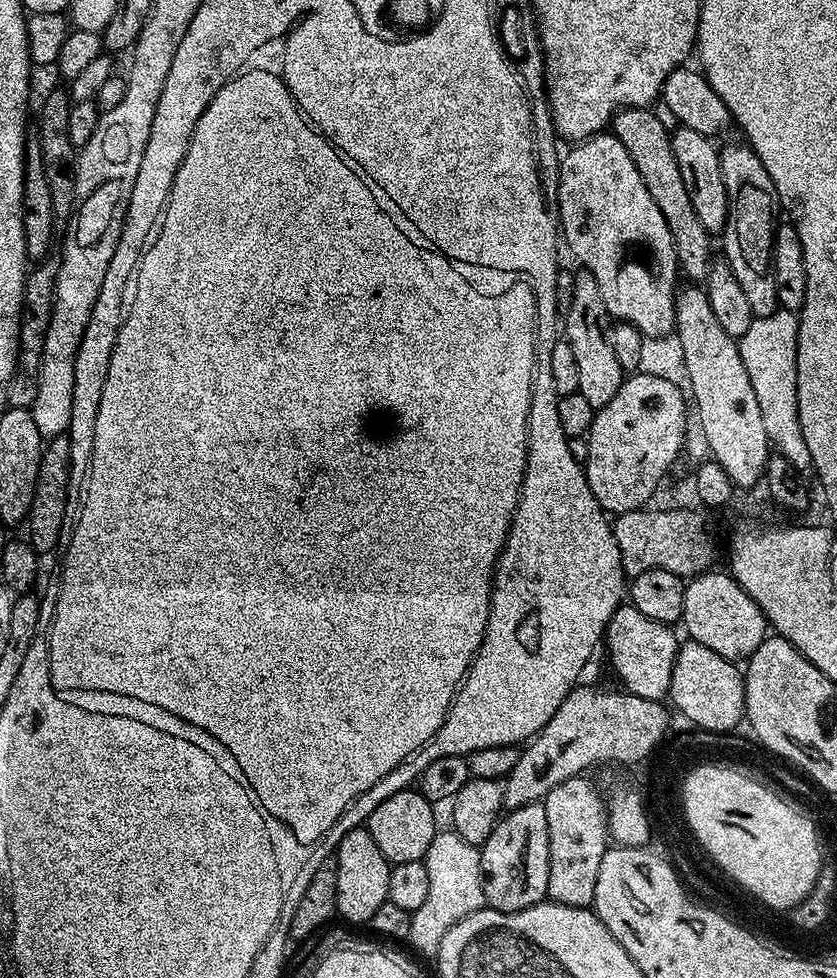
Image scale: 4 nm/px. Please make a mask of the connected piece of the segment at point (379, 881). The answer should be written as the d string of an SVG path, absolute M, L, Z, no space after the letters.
M352 826L349 829L334 853L338 874L336 910L339 919L349 920L352 924L367 925L374 918L378 906L388 903L392 865L388 863L382 850L378 850L374 838L370 838L367 827Z

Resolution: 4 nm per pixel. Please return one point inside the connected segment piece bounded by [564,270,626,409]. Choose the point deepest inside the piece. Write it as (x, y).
(598, 373)

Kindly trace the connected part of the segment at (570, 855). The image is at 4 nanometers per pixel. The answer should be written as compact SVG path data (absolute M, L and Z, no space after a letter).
M583 775L571 776L566 782L558 782L543 798L546 810L546 830L550 834L550 882L547 899L553 904L589 907L594 898L594 886L598 886L598 870L602 866L602 854L610 847L608 835L608 809L605 797Z

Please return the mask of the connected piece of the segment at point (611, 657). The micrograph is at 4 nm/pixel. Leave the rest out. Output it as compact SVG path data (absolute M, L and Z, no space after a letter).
M630 602L621 603L615 614L610 618L606 633L606 648L608 644L608 660L616 671L616 676L621 680L623 691L637 695L638 698L663 701L670 690L670 678L674 674L674 662L676 661L676 649L678 639L671 627L662 622L654 622L654 618L646 618L642 610L638 610Z

